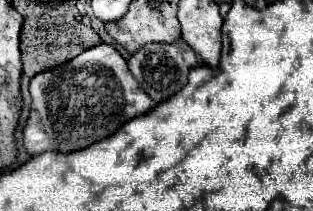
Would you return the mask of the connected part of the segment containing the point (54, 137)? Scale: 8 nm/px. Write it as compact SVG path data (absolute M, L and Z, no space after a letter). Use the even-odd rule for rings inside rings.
M108 44L88 48L74 60L54 70L34 74L30 78L30 116L22 128L24 150L32 156L32 112L38 114L42 130L54 142L54 148L62 154L88 148L136 116L144 116L154 108L154 102L140 90L140 84L128 70L126 60Z

